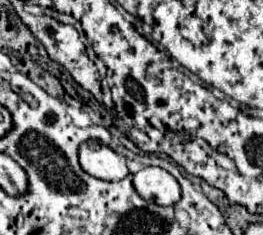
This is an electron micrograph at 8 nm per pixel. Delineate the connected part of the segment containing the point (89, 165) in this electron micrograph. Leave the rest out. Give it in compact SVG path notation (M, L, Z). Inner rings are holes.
M88 139L80 145L80 165L92 177L104 181L118 181L128 175L126 157L96 139Z

